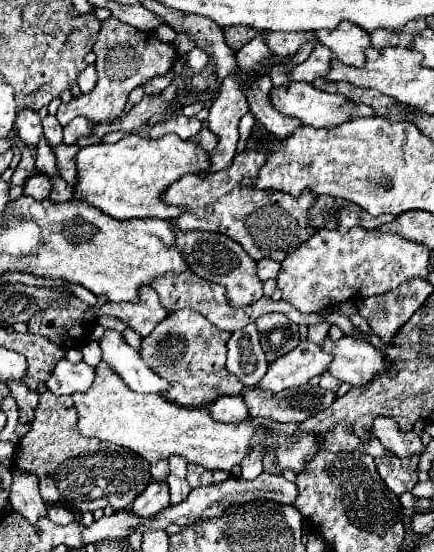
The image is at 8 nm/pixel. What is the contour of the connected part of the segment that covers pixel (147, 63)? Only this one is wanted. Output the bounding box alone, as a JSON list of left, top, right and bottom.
[57,16,175,126]

